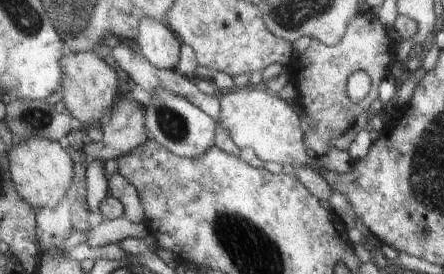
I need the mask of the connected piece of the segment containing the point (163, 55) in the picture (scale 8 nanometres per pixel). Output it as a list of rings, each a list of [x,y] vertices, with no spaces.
[[[143,16],[137,26],[136,40],[147,62],[164,70],[177,69],[183,44],[166,24]]]

